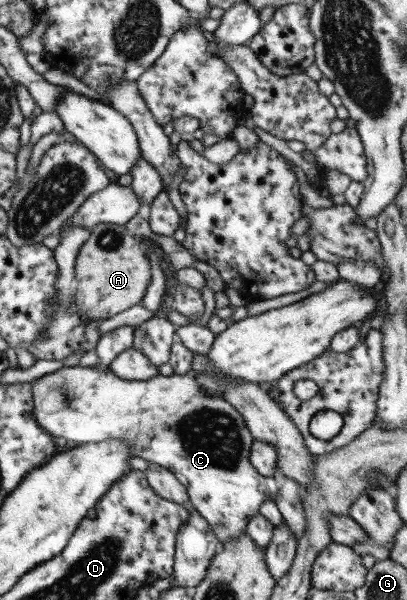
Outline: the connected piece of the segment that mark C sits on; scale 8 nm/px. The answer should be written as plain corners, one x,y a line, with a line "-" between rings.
95,366
82,367
62,367
54,372
48,373
38,380
32,382
32,402
33,402
33,414
36,422
52,437
65,438
67,441
74,441
77,445
89,444
90,442
100,443
102,440
121,440
121,442
127,442
129,444
128,449
132,456
138,458
144,458
152,463
159,464
161,467
170,469
174,476
186,487
189,496
189,504
191,507
200,512
200,516
206,519
206,522
210,524
212,532
216,534
216,538
222,543
228,542
228,540
236,540
244,534
247,529
247,524
252,516
256,516
259,513
259,508
262,506
262,502
266,500
276,500
278,496
278,482
276,478
265,477
250,464
250,451
253,444
253,437
250,435
250,430
242,418
242,414
234,408
226,399
220,396
210,396
206,394
200,384
196,382
196,378
192,374
173,374
170,376
164,376
158,374
154,378
148,378
148,380
122,380
118,378
110,370
102,370
102,368
95,368

